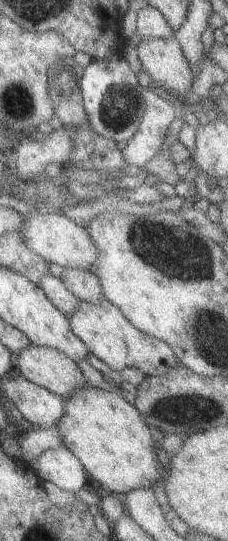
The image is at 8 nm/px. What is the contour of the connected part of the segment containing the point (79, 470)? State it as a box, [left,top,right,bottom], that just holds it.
[37,446,89,494]

